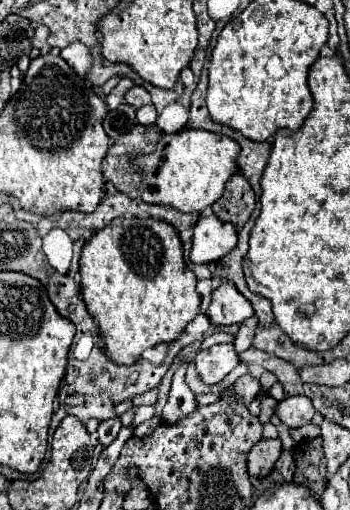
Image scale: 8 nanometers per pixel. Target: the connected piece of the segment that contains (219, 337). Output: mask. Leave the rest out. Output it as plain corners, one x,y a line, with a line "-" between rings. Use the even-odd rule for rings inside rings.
216,331
216,333
212,333
210,337
206,337
206,339
202,341
200,349
210,349
210,347
212,347
212,345
216,345
216,343
232,343
232,341
234,341
234,337
232,337
232,335
224,333
224,331

